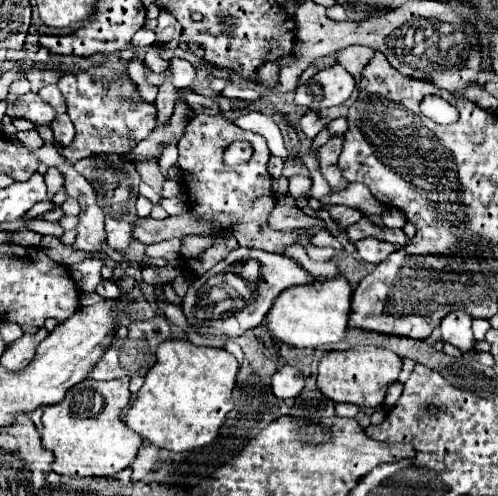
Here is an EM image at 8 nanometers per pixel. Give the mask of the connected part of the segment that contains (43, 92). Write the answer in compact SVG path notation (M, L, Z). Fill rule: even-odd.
M51 84L41 88L41 90L39 90L39 96L41 96L49 106L53 106L57 114L63 114L63 112L65 112L65 99L57 84Z

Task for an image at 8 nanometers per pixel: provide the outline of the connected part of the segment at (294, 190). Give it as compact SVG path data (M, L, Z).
M291 176L289 178L289 194L293 194L293 198L307 196L309 188L311 188L311 178L309 176Z

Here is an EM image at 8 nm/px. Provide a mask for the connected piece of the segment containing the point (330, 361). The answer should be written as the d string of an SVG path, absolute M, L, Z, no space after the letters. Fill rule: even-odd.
M361 346L345 352L327 352L319 362L317 388L333 402L351 402L363 408L379 408L383 404L389 384L397 380L401 372L401 358L385 348Z

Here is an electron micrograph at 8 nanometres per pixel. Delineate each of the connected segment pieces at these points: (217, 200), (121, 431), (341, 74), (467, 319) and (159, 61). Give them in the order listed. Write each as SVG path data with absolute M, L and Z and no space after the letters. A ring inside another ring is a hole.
M197 114L185 128L183 138L179 140L179 160L177 166L183 170L183 184L185 184L185 194L191 204L191 212L195 218L201 218L205 222L213 222L217 214L229 214L235 222L227 230L231 234L223 234L225 230L213 230L213 238L217 238L205 252L199 254L197 262L201 264L201 272L207 272L213 268L213 264L221 262L233 248L237 246L255 246L265 252L275 252L275 254L285 254L285 248L291 244L301 244L299 236L301 230L275 230L269 228L267 218L271 208L275 206L275 196L271 190L271 174L267 172L267 162L269 162L269 148L263 136L241 130L233 122L221 118L221 116L207 116L207 114ZM245 140L253 148L253 156L249 158L247 164L241 166L225 166L223 164L223 152L225 146Z
M91 378L81 380L69 388L65 398L43 412L43 446L53 450L53 472L63 476L113 476L125 470L137 456L143 438L129 430L121 418L123 408L129 404L129 378L97 382Z
M333 64L327 70L317 72L311 80L297 88L295 104L305 106L309 110L339 106L351 96L353 88L353 76L341 64Z
M451 312L439 325L441 339L462 352L481 352L477 350L477 340L471 332L471 316L465 312Z
M151 48L151 50L147 52L147 56L145 56L145 64L147 64L147 68L149 68L151 72L161 74L163 70L167 70L169 60L161 58L161 52L159 52L159 50L155 50L155 48Z

